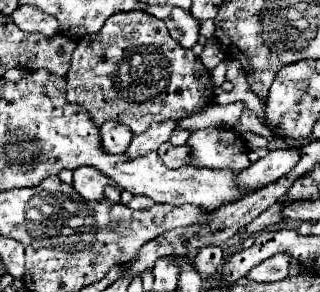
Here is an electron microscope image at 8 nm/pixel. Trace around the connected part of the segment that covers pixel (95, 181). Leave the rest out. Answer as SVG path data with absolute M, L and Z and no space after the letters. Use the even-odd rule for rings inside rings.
M82 166L82 168L74 170L72 186L86 200L104 200L104 188L108 184L110 184L110 180L96 168Z

